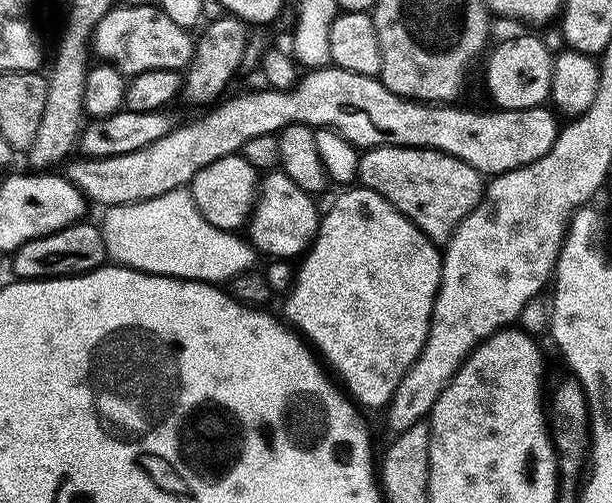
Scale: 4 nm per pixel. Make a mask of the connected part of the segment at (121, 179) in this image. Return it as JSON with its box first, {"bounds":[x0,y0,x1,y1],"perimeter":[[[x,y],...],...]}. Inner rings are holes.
{"bounds":[68,67,560,207],"perimeter":[[[337,67],[307,72],[286,92],[271,88],[267,88],[265,92],[246,93],[243,97],[228,102],[227,105],[219,104],[217,106],[219,109],[211,117],[206,117],[195,125],[186,125],[183,129],[167,132],[158,142],[153,142],[146,149],[135,153],[102,160],[79,159],[80,161],[76,162],[68,172],[68,178],[95,206],[96,204],[104,205],[103,207],[136,205],[156,200],[157,197],[168,195],[170,192],[185,190],[196,179],[196,175],[210,164],[234,154],[241,154],[246,148],[247,141],[281,134],[289,125],[309,125],[318,131],[339,133],[349,145],[354,145],[360,151],[375,148],[374,136],[378,136],[383,137],[386,140],[383,142],[390,147],[432,149],[436,153],[447,153],[449,157],[468,163],[468,167],[472,167],[477,173],[493,179],[506,172],[527,168],[530,164],[544,159],[552,151],[560,132],[560,122],[558,123],[546,107],[476,113],[472,109],[453,109],[455,106],[450,103],[437,105],[425,101],[410,101],[406,97],[388,91],[388,87],[378,77],[356,75],[352,71],[344,71]]]}

